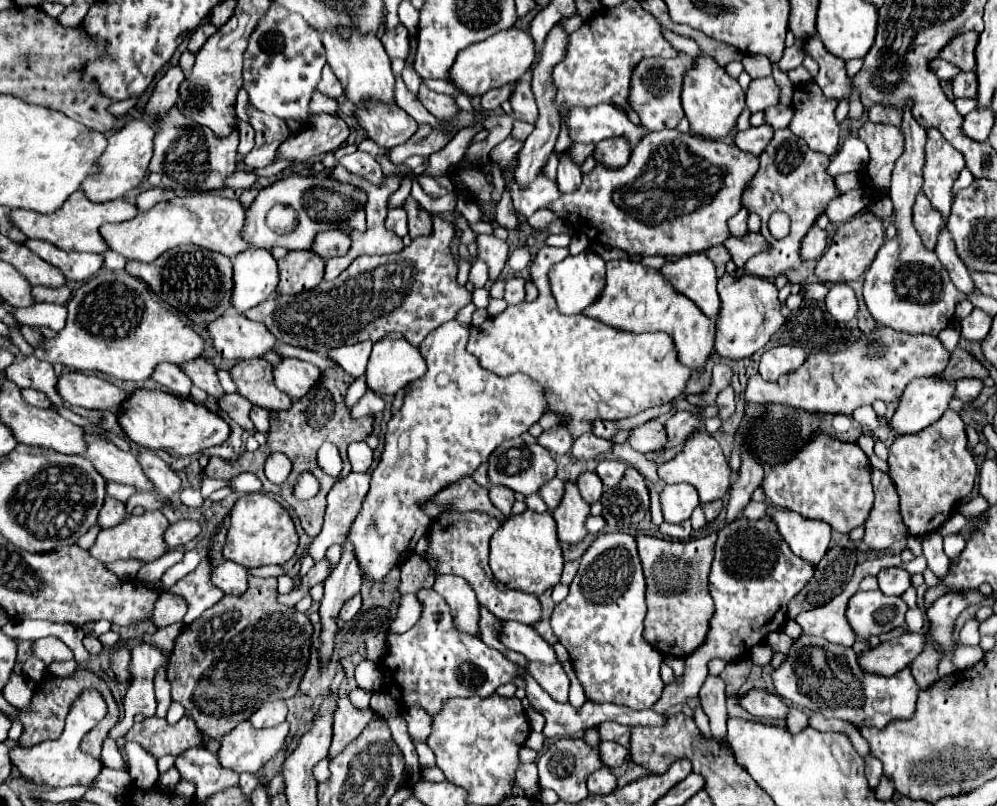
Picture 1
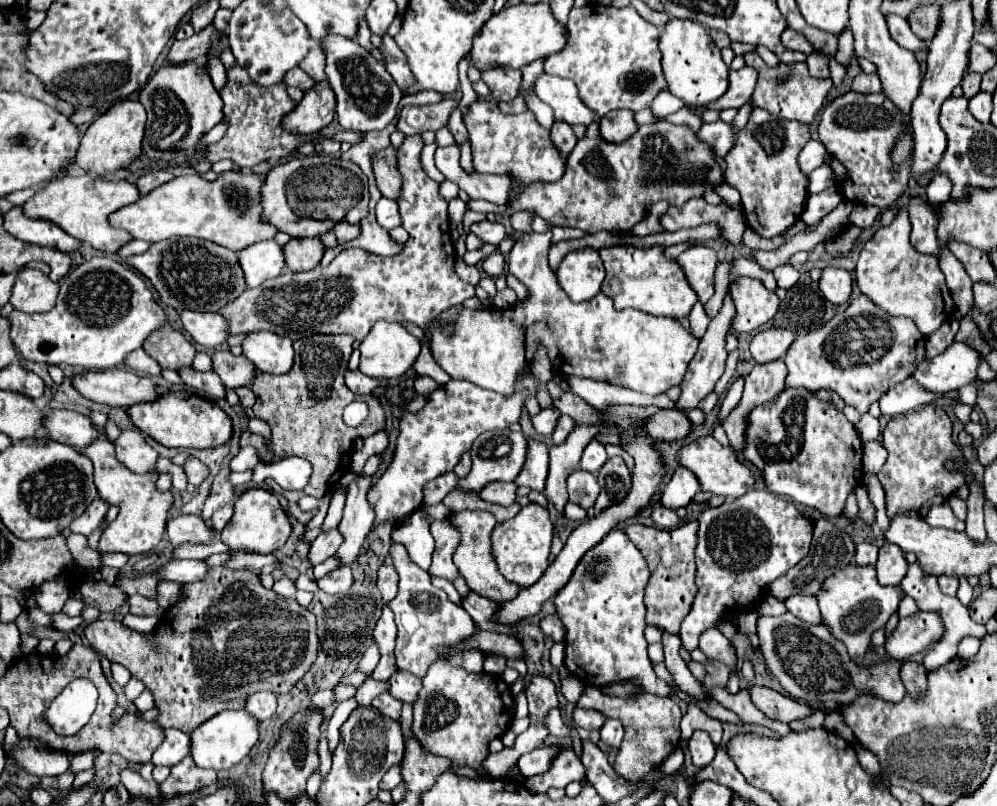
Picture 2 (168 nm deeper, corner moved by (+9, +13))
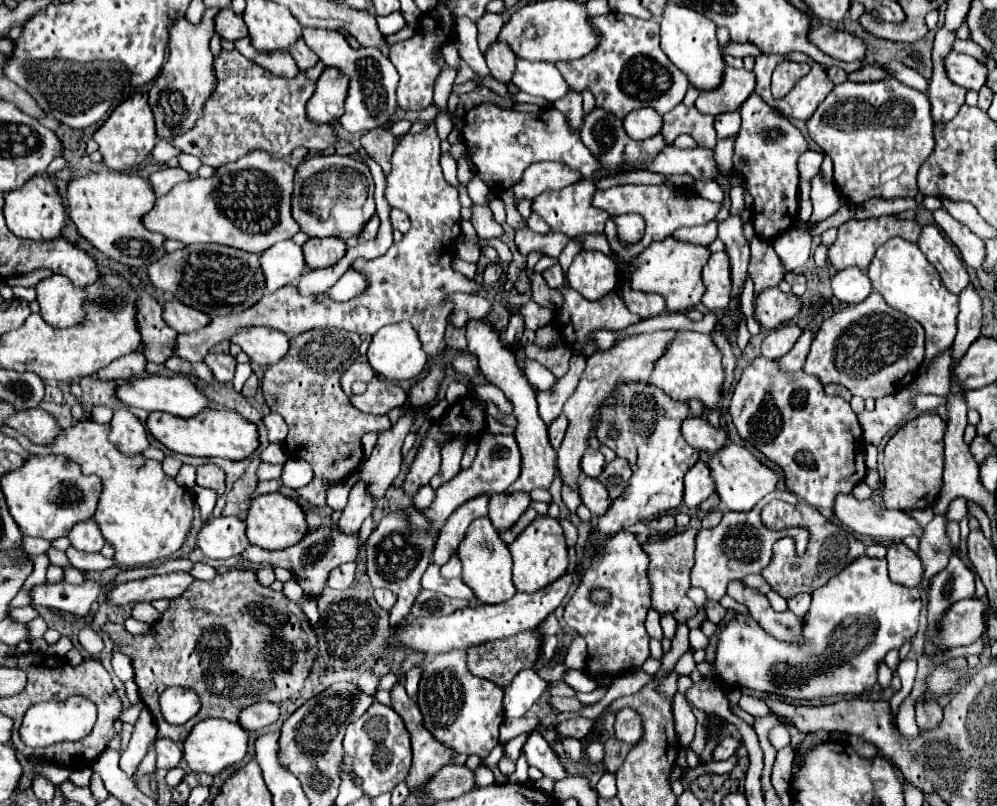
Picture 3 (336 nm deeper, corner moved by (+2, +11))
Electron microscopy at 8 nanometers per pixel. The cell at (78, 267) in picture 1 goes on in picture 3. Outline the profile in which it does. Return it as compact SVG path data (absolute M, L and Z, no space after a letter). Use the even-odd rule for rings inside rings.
M37 175L37 179L33 179L33 183L25 183L21 191L11 191L9 195L5 195L3 213L7 219L7 227L13 235L33 241L51 241L61 237L63 227L67 223L59 189L53 181L47 179L47 175Z

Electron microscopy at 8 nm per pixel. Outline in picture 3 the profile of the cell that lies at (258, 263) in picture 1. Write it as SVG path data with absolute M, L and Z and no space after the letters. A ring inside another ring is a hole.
M291 239L275 243L267 251L263 251L259 261L261 261L263 275L265 275L265 289L269 293L277 291L283 285L297 283L305 267L303 251Z

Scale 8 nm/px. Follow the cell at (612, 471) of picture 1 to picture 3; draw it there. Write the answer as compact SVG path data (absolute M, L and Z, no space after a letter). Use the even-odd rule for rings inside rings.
M587 449L581 459L581 469L587 477L599 477L605 467L605 457L599 449Z

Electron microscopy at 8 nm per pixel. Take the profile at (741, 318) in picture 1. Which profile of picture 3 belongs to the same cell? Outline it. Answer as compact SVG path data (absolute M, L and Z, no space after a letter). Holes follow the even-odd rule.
M765 289L755 297L755 319L761 329L775 329L781 323L795 317L801 301L793 293L783 293L781 289Z

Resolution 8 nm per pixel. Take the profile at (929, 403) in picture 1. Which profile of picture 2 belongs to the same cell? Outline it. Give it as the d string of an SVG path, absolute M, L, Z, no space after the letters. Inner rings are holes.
M954 341L944 353L926 359L914 371L914 379L934 393L948 393L976 381L980 353Z

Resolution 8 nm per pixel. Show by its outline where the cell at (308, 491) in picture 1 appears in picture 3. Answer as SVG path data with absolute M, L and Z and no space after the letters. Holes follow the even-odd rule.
M287 459L283 465L283 473L281 473L281 481L285 487L297 489L307 485L313 479L313 469L309 463L301 461L301 459Z

